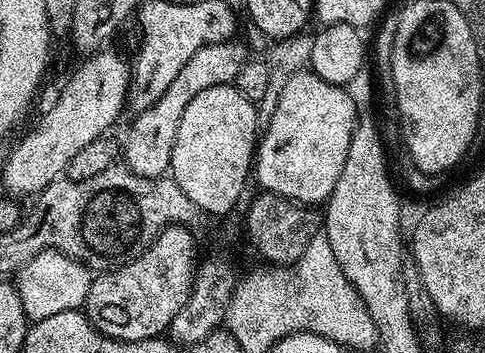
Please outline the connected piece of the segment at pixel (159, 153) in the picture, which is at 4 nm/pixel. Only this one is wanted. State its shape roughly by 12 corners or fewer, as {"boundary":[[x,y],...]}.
{"boundary":[[240,39],[210,43],[162,99],[135,114],[122,161],[142,177],[169,172],[190,99],[231,85]]}

